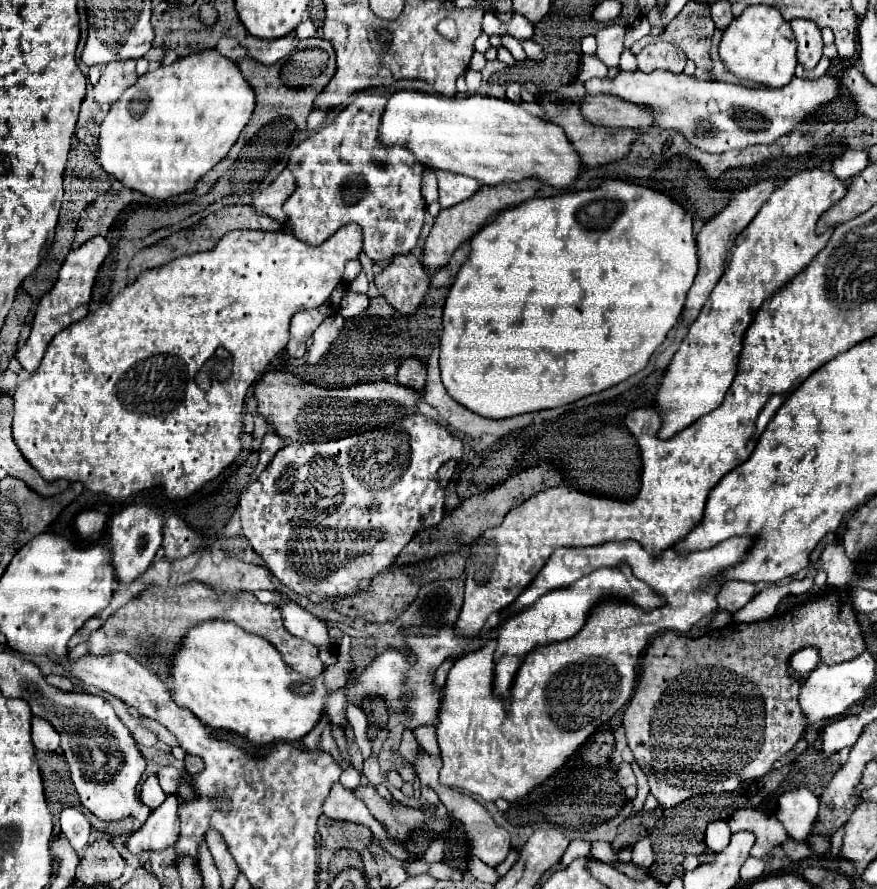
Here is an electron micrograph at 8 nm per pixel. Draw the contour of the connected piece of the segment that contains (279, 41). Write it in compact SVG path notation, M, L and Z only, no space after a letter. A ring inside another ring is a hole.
M297 30L289 32L287 36L271 38L271 40L247 34L247 38L241 44L249 50L249 56L259 60L261 64L275 64L283 60L283 56L287 56L299 44L299 36Z

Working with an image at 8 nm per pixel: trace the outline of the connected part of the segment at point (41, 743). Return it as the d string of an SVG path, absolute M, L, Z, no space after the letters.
M33 716L31 720L31 736L33 736L33 744L37 750L43 752L55 752L59 750L59 732L43 718Z

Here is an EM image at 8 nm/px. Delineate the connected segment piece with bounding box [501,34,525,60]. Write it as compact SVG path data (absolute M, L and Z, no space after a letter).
M501 34L501 42L503 42L503 46L513 54L513 58L517 58L517 60L525 60L523 46L521 46L521 42L519 42L517 38L511 38L509 34L507 34L507 36Z

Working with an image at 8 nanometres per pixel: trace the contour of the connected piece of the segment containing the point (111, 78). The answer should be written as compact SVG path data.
M125 60L125 62L115 62L107 64L105 70L101 72L99 84L95 86L95 102L97 104L107 104L111 106L117 102L127 88L131 88L137 82L135 74L135 60Z

